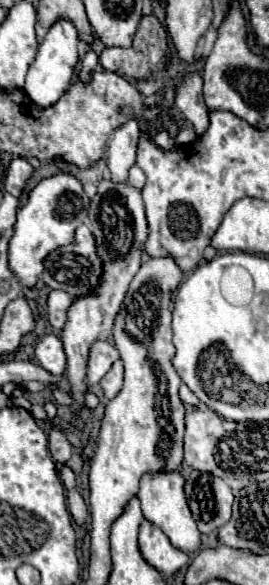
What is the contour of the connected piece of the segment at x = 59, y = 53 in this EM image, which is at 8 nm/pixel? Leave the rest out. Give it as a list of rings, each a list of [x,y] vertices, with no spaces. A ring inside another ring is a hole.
[[[56,21],[50,31],[46,33],[46,37],[42,39],[36,59],[28,69],[26,75],[26,85],[24,85],[24,93],[28,95],[28,99],[36,105],[36,107],[52,107],[62,95],[64,91],[70,87],[72,83],[72,75],[74,75],[74,67],[78,63],[78,33],[74,29],[74,25],[70,21]]]

